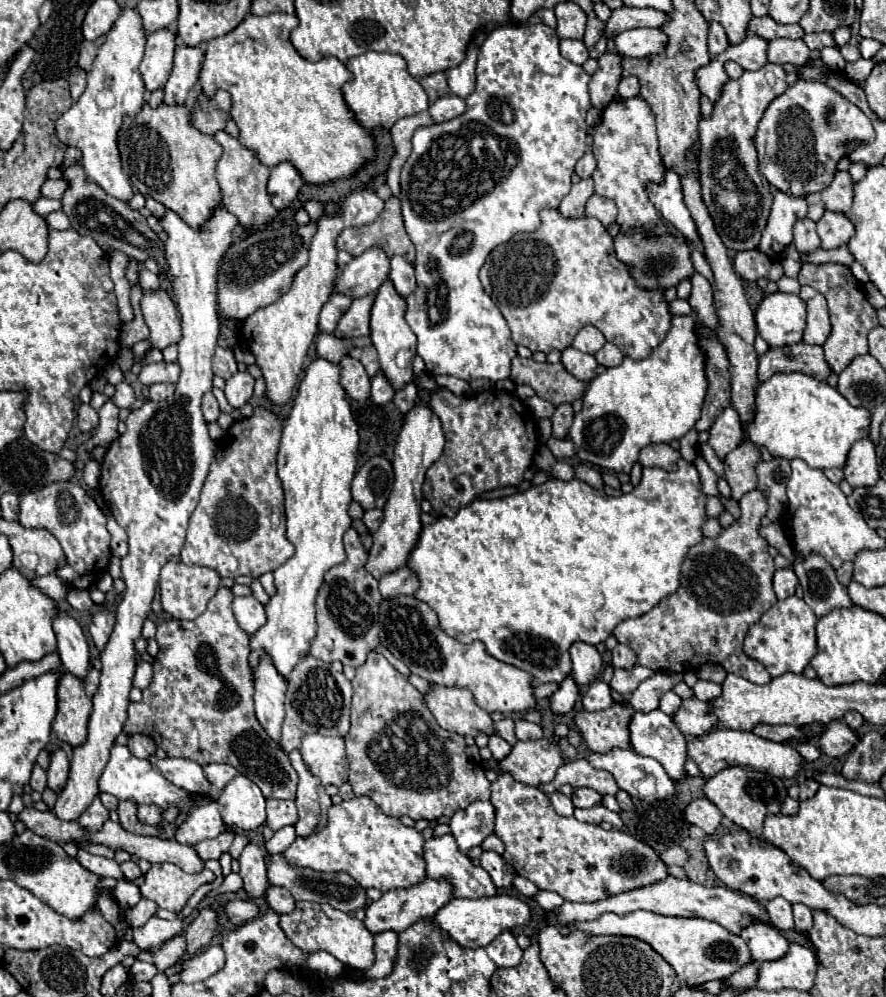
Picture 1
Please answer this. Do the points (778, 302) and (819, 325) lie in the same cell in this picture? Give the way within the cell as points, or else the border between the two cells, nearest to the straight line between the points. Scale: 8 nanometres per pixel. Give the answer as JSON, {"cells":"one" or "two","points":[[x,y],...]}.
{"cells":"two","points":[[799,294],[799,297],[801,297],[801,299],[805,302],[806,305],[806,327],[804,330],[804,337],[802,338],[802,342]]}

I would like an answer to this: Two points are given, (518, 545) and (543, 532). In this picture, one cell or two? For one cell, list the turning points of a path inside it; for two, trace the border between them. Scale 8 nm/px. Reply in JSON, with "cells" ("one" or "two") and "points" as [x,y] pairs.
{"cells":"one","points":[[531,537]]}

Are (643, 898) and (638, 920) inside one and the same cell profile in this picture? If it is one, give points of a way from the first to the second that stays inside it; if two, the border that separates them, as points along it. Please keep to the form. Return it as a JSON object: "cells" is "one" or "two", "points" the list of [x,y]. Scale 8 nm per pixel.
{"cells":"two","points":[[584,921],[598,919],[599,915],[607,914],[608,912],[626,915],[638,910],[652,911],[659,915],[671,917],[695,918]]}

